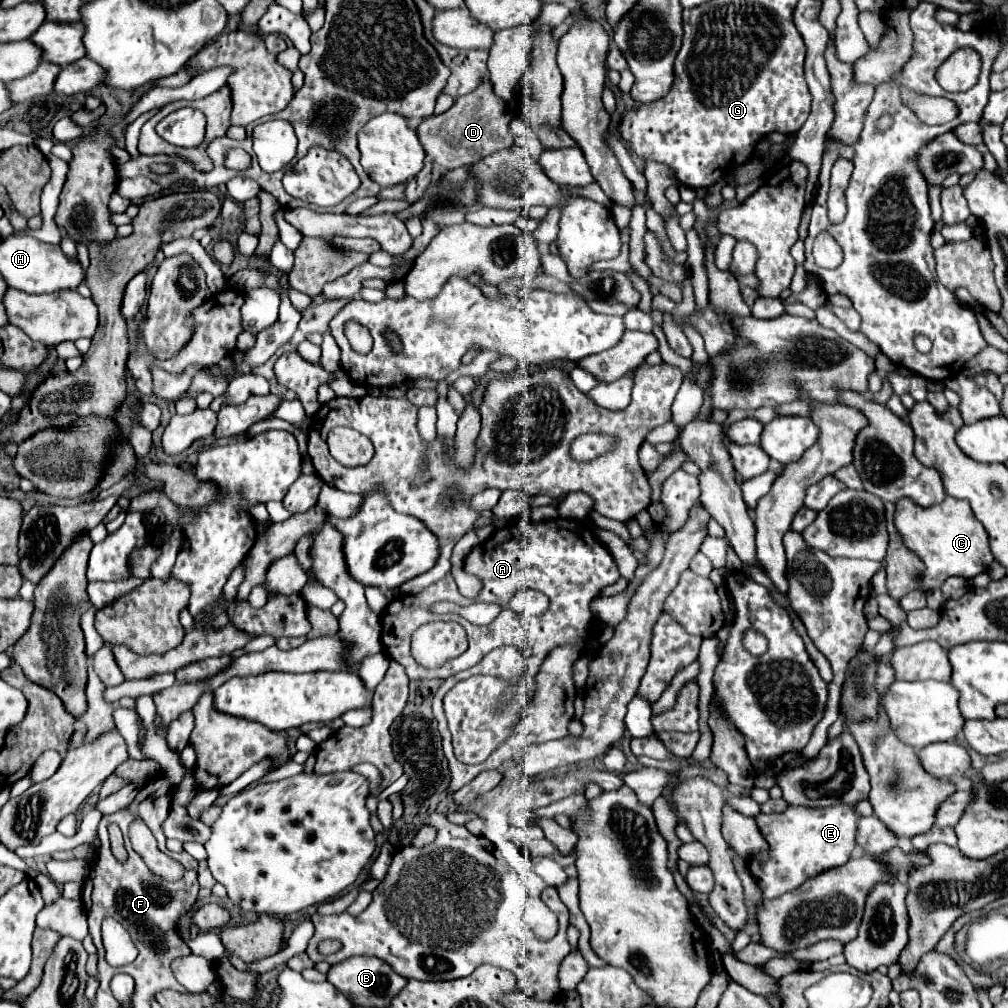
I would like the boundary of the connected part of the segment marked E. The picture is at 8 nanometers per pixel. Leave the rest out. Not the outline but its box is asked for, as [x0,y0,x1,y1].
[746,805,856,899]

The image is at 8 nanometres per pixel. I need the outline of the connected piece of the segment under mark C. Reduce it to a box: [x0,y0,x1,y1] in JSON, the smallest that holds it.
[894,497,994,591]

